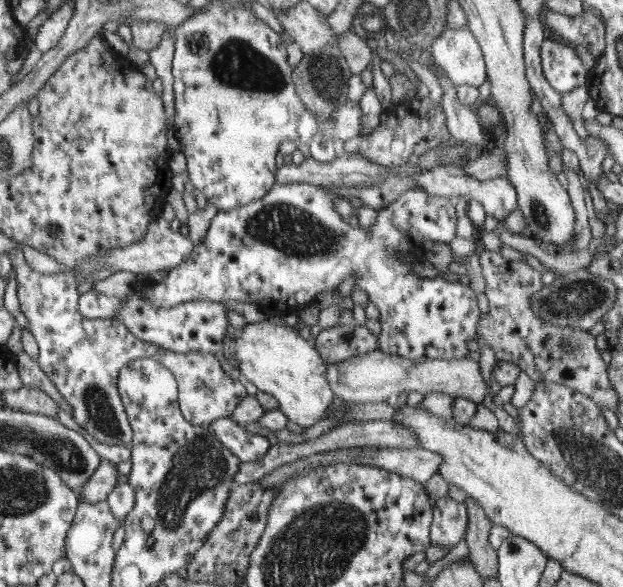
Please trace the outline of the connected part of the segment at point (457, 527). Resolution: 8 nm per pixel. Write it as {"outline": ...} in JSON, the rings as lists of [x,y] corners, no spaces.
{"outline":[[[449,496],[436,500],[432,508],[433,520],[430,526],[430,543],[441,546],[449,553],[467,532],[467,509],[465,504]]]}

